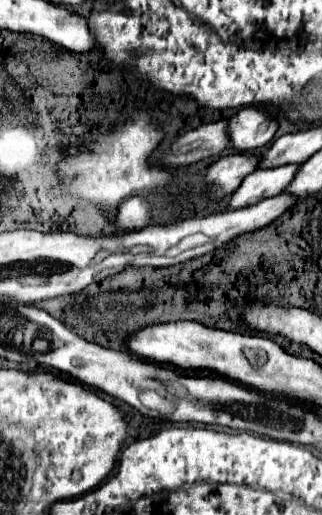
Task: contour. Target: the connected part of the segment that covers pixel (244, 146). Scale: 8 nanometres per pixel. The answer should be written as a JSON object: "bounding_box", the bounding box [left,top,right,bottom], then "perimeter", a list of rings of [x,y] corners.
{"bounding_box":[228,109,278,153],"perimeter":[[[240,109],[228,119],[230,147],[238,153],[254,153],[264,149],[274,137],[278,125],[262,109]]]}

